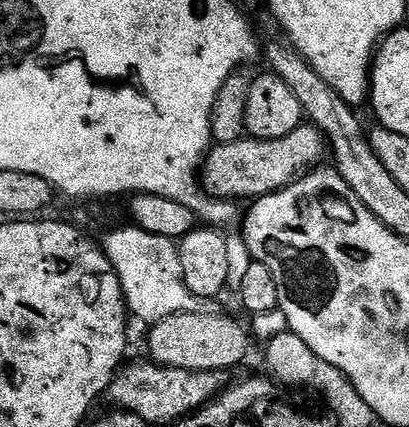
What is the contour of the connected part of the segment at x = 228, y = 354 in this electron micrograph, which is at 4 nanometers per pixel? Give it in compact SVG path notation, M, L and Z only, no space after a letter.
M189 311L183 315L173 315L153 324L150 331L150 355L153 362L164 367L188 369L189 371L229 372L246 355L251 336L247 328L241 327L226 315L202 315Z

